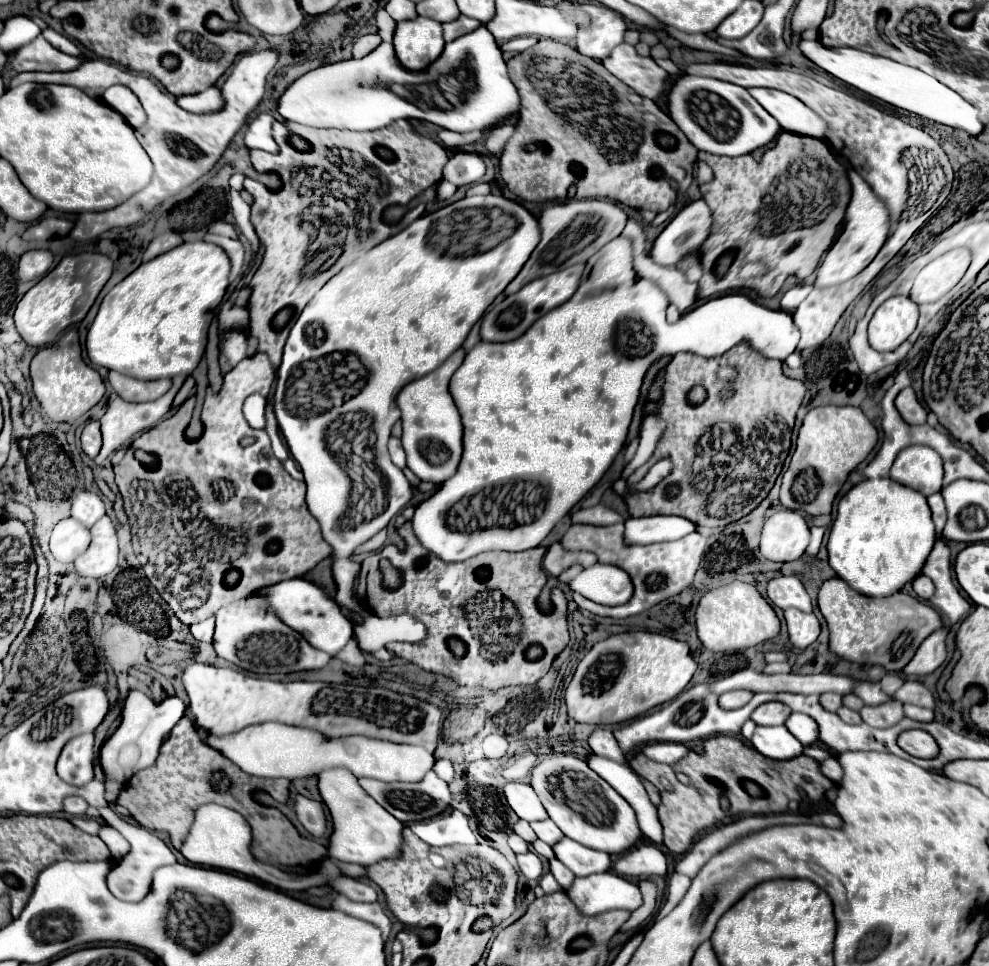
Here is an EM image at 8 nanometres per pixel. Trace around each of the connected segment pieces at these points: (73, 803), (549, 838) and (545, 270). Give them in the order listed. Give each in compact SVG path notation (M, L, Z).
M68 796L64 800L64 810L68 814L74 814L74 816L84 816L86 814L86 808L88 808L88 802L80 796Z
M552 820L532 822L530 826L532 826L532 830L536 832L536 836L538 836L542 842L550 844L550 846L554 846L558 840L562 840L562 838L564 838L564 834L560 832L560 828L558 828L558 826L556 826Z
M586 198L586 200L570 200L564 204L558 202L548 202L544 204L542 216L538 218L540 230L542 230L542 240L532 252L530 260L524 264L522 272L508 284L504 294L514 294L528 282L536 280L538 276L554 274L564 268L570 268L580 262L588 262L590 256L594 256L602 246L606 246L610 240L618 238L628 222L628 214L616 206L610 200L596 200L596 198Z

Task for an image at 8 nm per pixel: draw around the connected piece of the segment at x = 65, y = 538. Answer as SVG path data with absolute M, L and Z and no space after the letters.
M74 518L60 520L50 536L50 552L60 562L74 562L76 556L86 552L88 544L90 530Z

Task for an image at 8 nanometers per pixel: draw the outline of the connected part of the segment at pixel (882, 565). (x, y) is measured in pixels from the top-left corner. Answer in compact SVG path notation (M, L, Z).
M874 478L856 484L838 502L838 516L828 538L828 556L830 566L836 570L836 574L856 592L864 596L892 596L900 592L906 582L914 580L920 574L926 558L934 548L934 542L936 530L926 498L920 492L906 488L890 478Z

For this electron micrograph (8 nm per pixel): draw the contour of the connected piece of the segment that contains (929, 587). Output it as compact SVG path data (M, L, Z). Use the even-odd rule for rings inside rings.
M918 576L914 582L912 582L912 588L914 588L914 592L922 598L922 600L930 600L930 596L934 594L934 582L928 578L928 576Z

